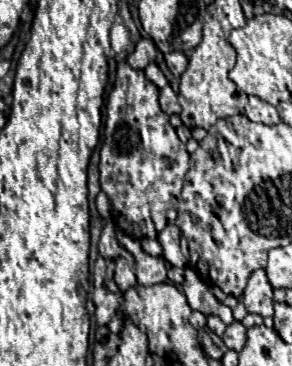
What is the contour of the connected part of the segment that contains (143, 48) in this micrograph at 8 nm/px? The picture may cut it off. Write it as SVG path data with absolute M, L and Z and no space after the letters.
M140 38L140 42L134 46L134 50L126 56L126 62L132 66L132 68L140 68L144 70L158 54L158 48L154 44L152 38Z

